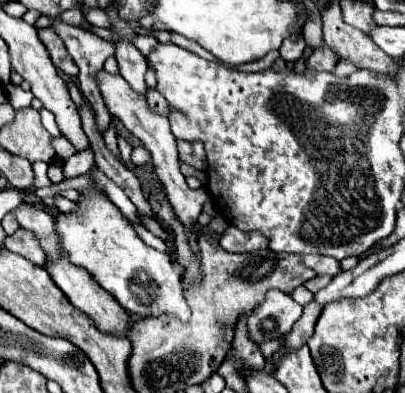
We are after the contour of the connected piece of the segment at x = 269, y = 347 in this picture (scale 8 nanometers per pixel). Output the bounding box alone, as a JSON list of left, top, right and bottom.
[260,336,284,358]

